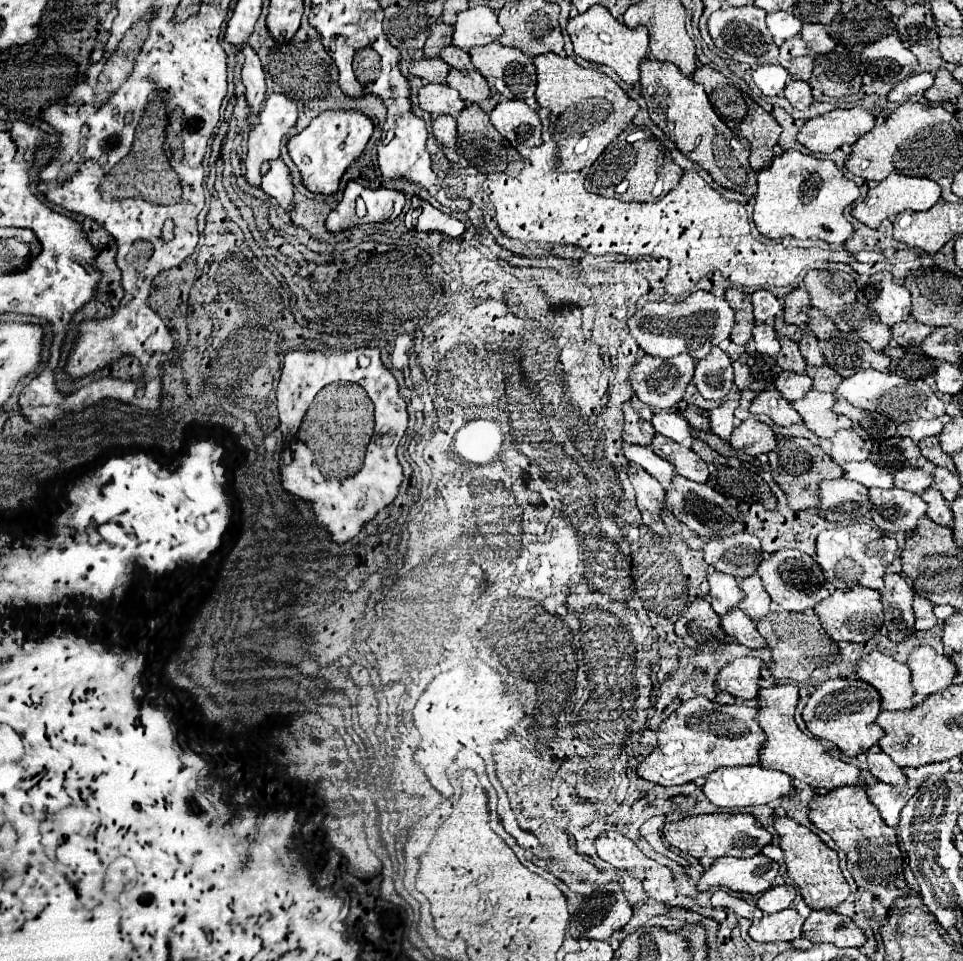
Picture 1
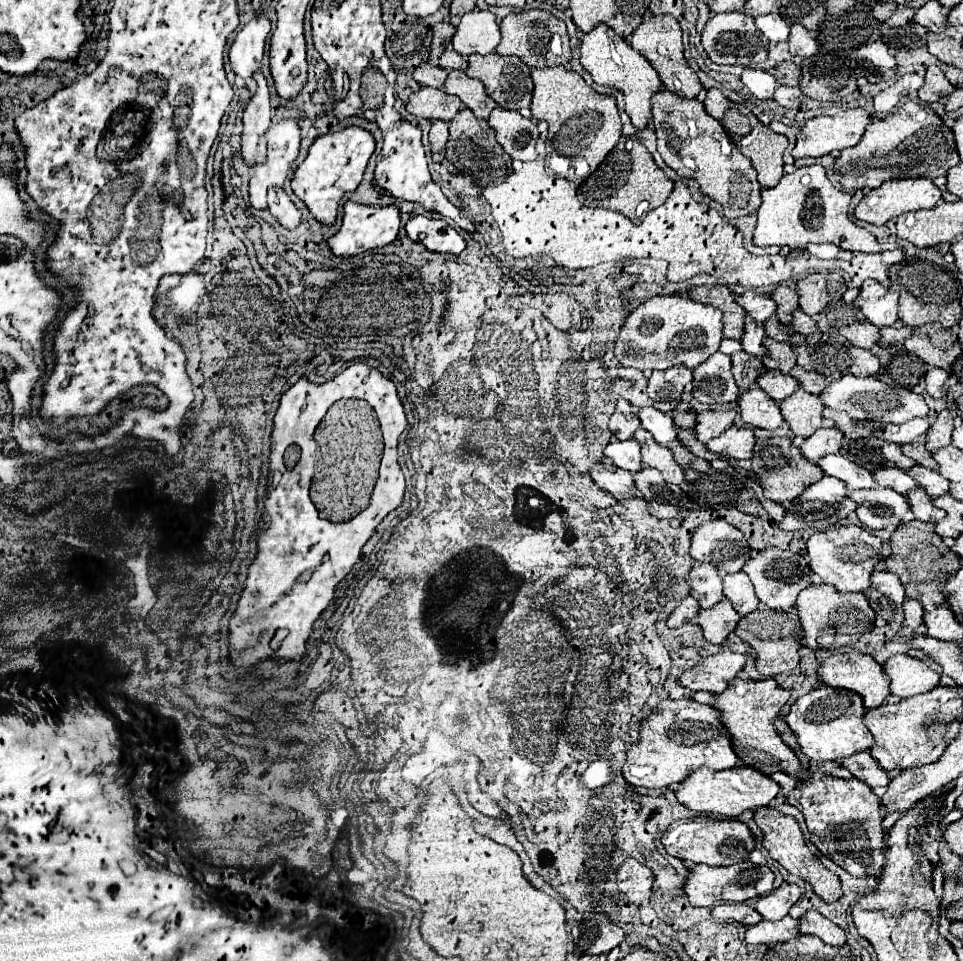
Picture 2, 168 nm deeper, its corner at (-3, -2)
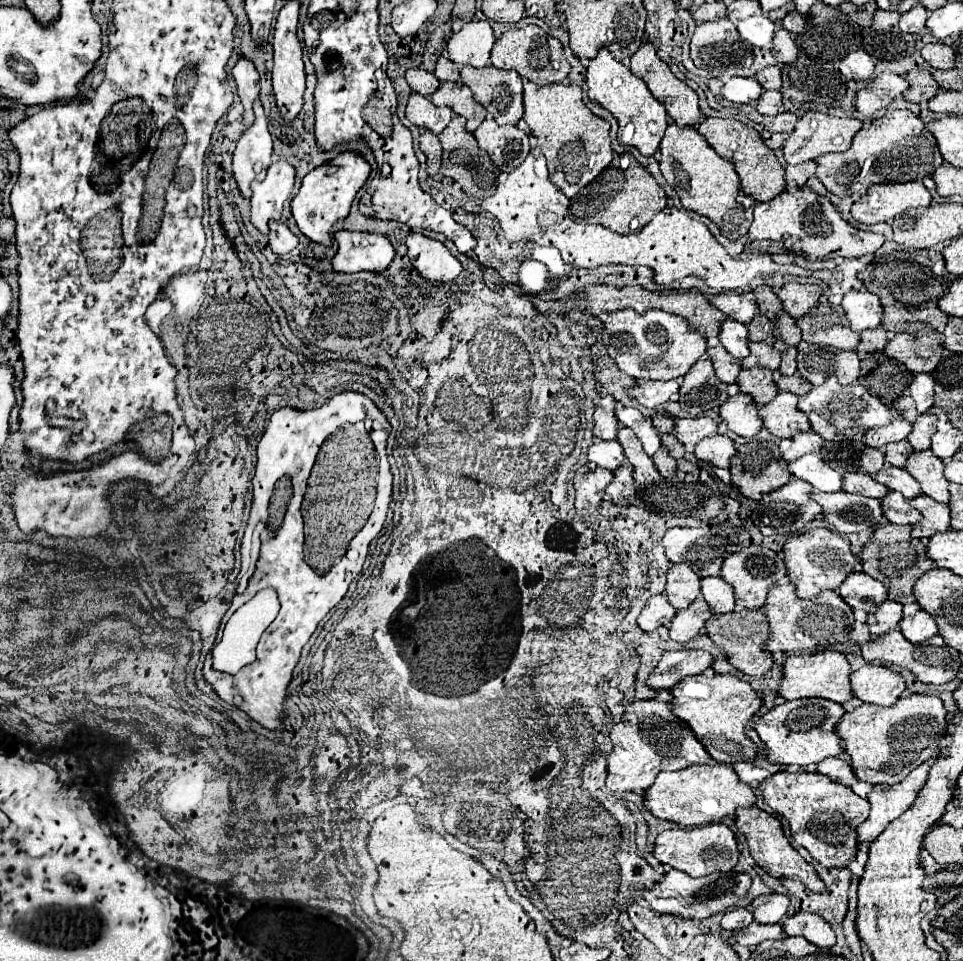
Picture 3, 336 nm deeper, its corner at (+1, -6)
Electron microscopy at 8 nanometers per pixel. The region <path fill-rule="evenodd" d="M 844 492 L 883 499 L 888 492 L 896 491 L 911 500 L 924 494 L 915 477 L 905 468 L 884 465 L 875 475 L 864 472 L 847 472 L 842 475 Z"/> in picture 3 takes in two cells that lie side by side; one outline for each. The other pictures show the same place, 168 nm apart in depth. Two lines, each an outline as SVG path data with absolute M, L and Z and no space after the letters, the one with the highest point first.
M886 464L882 470L873 475L873 478L882 485L889 487L890 490L903 494L908 500L924 494L916 478L905 468Z
M847 472L843 474L842 486L844 492L877 499L883 499L888 492L892 492L889 487L877 482L873 475L864 472Z

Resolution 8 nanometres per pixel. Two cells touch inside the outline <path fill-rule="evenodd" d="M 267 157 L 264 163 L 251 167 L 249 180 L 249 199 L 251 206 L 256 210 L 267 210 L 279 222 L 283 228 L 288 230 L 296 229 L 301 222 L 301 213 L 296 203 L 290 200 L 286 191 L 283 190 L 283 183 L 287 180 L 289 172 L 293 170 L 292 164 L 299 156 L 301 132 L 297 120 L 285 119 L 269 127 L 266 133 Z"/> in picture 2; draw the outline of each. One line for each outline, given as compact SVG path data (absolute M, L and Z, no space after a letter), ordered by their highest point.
M285 119L269 127L266 133L267 157L264 163L251 167L249 180L249 199L251 206L256 210L268 209L268 193L282 189L289 172L293 170L292 164L299 156L301 132L297 120Z
M283 188L269 192L268 209L273 218L275 218L283 228L293 230L300 225L301 213L299 209L297 209L296 203L292 202L287 195Z

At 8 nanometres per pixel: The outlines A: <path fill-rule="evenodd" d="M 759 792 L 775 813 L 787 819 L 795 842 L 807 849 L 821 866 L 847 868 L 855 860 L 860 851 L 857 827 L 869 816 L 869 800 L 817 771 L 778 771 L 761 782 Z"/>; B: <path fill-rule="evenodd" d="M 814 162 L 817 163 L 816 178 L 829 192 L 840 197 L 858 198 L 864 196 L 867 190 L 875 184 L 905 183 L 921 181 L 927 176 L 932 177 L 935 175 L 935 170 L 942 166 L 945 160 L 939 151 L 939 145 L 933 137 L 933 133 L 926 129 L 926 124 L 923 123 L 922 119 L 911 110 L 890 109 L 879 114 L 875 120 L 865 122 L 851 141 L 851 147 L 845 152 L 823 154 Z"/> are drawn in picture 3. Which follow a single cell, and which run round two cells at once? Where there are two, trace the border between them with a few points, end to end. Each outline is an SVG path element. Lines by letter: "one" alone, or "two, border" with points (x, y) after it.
A: one
B: one

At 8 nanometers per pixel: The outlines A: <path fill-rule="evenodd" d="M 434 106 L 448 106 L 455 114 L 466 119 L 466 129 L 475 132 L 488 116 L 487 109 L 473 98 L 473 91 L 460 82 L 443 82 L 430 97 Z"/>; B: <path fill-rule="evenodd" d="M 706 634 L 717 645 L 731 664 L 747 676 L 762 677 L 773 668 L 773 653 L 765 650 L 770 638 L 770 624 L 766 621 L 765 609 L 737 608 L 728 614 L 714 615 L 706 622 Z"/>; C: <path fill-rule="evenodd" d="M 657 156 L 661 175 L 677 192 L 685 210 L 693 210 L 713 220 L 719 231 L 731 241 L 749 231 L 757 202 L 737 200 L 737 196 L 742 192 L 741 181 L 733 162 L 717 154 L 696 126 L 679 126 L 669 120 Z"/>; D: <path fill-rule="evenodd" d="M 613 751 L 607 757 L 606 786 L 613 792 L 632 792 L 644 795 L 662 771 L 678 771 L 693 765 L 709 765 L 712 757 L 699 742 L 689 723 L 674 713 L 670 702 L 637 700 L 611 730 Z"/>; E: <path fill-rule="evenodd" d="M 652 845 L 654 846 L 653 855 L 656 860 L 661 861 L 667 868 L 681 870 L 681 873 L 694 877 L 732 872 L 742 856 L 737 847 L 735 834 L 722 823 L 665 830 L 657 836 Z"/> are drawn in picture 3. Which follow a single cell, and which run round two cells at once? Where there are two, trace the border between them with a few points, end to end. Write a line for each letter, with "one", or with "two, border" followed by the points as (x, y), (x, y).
A: one
B: one
C: one
D: one
E: one

